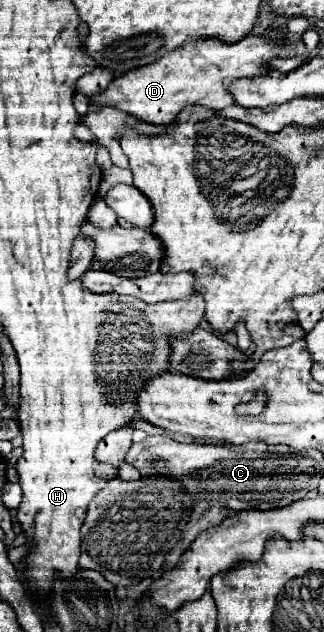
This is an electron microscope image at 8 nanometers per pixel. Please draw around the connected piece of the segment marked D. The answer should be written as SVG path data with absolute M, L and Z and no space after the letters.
M246 36L236 44L224 44L214 38L188 42L152 64L116 76L104 92L90 98L90 106L94 110L112 106L146 124L172 124L186 106L194 104L210 110L222 110L232 104L232 96L228 94L230 82L264 74L268 70L266 62L278 56L282 44L282 40L272 42L260 36Z

